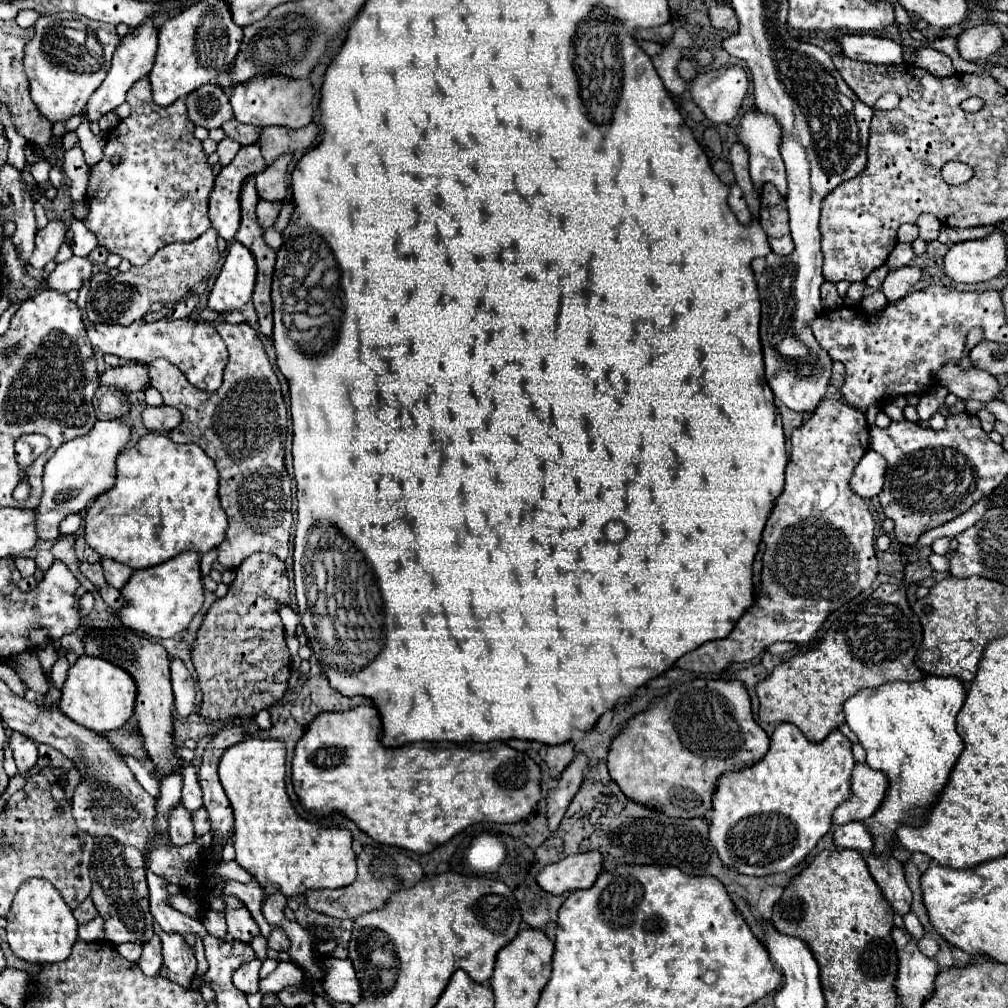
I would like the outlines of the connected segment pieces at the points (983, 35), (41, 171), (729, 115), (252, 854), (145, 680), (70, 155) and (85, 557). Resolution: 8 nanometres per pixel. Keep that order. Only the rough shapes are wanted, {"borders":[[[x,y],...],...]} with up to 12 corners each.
{"borders":[[[994,23],[966,29],[958,37],[960,57],[982,61],[1004,43]],[[45,159],[31,166],[34,178],[40,178],[40,185],[49,180],[51,165]],[[742,65],[698,75],[690,91],[712,123],[732,123],[746,97]],[[280,739],[220,759],[236,861],[286,897],[356,879],[346,827],[302,819]],[[86,627],[84,653],[138,685],[136,721],[156,773],[172,759],[170,659],[132,629]],[[80,143],[64,153],[74,201],[86,199],[90,167]],[[76,533],[74,551],[80,563],[96,563],[100,555],[84,543],[84,533]]]}

